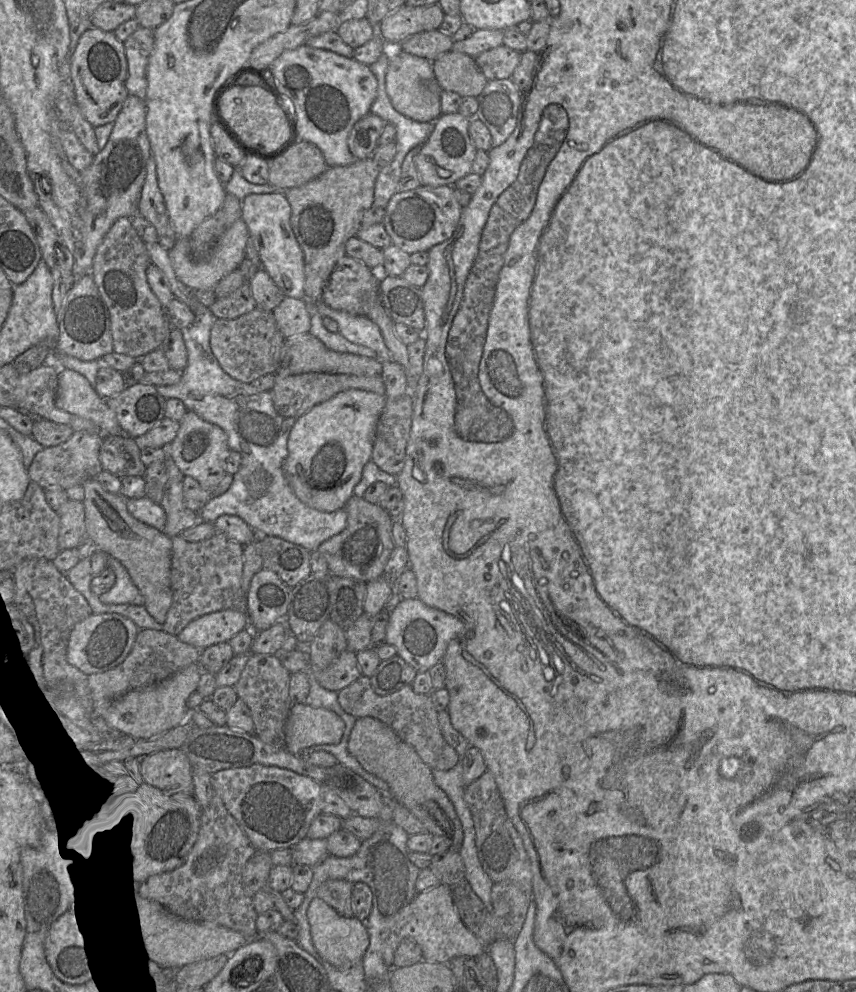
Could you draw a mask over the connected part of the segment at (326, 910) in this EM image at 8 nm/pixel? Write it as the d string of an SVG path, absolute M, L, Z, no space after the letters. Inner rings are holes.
M318 897L311 901L307 915L314 946L325 961L341 969L348 969L361 963L369 946L369 935L365 921L356 917L341 916Z

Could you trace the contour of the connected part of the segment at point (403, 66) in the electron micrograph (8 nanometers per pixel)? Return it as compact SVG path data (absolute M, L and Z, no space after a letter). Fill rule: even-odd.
M397 47L391 51L385 82L393 107L406 117L419 122L435 122L442 115L442 88L435 77L433 61L409 54Z

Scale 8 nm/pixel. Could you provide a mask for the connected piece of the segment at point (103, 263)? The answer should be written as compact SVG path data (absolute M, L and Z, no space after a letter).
M130 217L119 218L105 235L95 254L91 275L105 302L114 337L114 351L142 358L162 348L169 321L161 302L147 281L150 266L147 244L132 226Z

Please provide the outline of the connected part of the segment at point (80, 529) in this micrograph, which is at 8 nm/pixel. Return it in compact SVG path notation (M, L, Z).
M69 501L57 511L60 515L59 551L77 546L86 535L86 511L83 501Z

